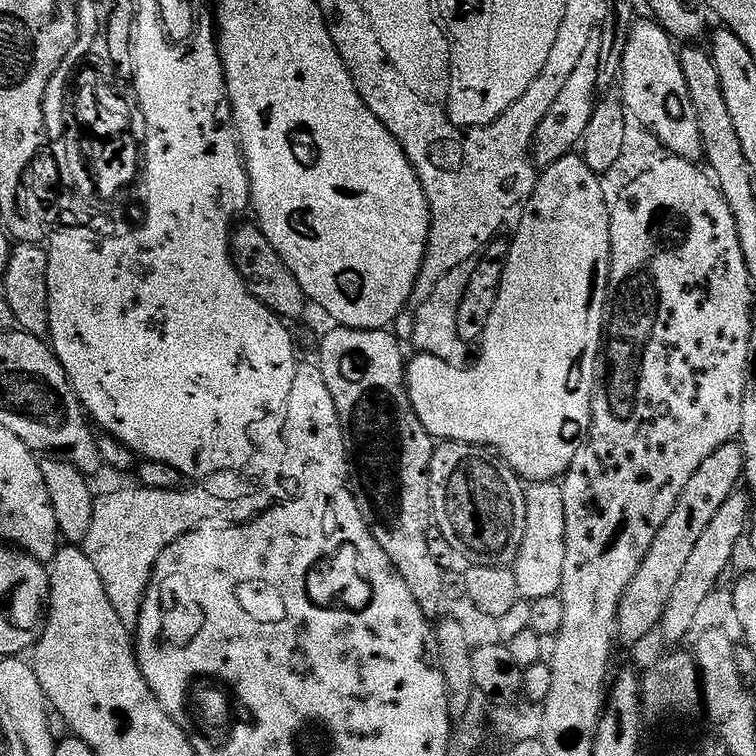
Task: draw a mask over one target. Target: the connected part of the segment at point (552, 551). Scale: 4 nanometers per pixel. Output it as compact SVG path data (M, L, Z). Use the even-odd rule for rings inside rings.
M542 480L527 485L526 534L510 571L516 576L516 585L525 601L550 598L562 586L562 562L566 562L566 502L564 489L557 481Z

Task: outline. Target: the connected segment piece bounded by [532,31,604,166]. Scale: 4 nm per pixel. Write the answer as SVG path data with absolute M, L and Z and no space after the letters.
M599 31L590 34L590 42L582 53L582 59L578 61L578 67L574 74L566 78L566 87L562 89L562 94L558 94L554 106L550 106L550 114L542 118L532 146L532 154L537 165L547 166L558 162L575 149L572 148L575 144L577 147L583 141L584 131L590 122L592 111L596 109L598 99L596 87L600 84L600 55L604 52L602 36Z

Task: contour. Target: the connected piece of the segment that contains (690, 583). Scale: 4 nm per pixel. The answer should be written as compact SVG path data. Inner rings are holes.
M744 490L732 492L730 498L722 504L713 521L706 528L705 533L694 544L693 553L674 586L674 593L670 596L664 616L660 623L665 638L670 642L684 639L694 626L694 620L699 616L704 604L713 592L720 576L725 572L736 546L748 530L748 514L750 512L749 493Z

